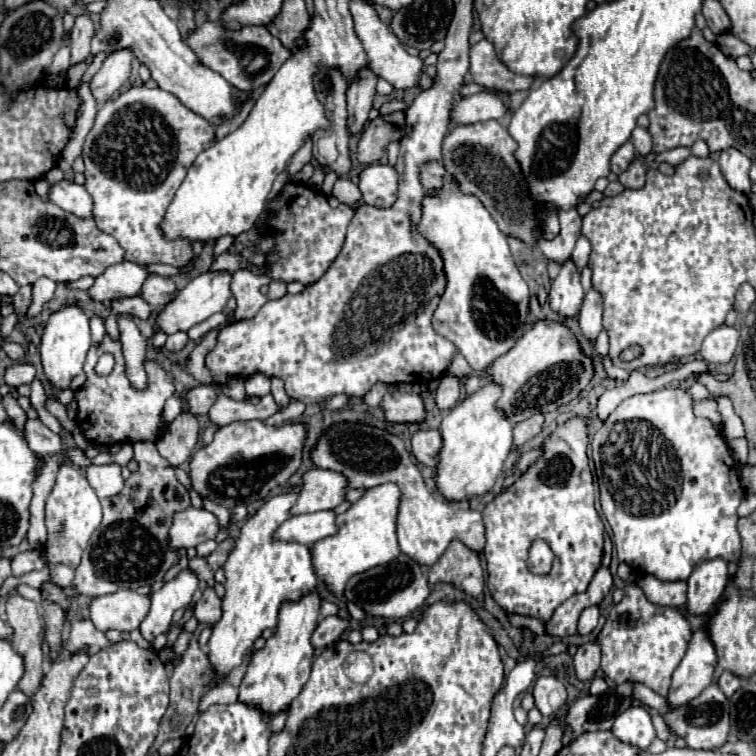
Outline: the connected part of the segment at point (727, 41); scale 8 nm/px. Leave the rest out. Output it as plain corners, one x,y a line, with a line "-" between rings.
733,34
727,36
717,36
717,46
721,48
721,52
729,58
739,58
739,56
751,56
753,48
747,46
745,42
741,42
739,38
735,38

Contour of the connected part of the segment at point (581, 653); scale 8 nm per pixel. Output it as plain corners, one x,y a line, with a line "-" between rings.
591,638
589,642
581,644
573,656
573,664
575,664
575,674
579,680
591,680
599,668
599,660
601,660
601,648
597,638

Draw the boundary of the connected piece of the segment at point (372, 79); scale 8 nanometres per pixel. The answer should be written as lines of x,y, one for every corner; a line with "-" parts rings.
363,70
361,78
347,90
347,130
349,136
359,136
367,124
371,102
375,96
377,76
371,70

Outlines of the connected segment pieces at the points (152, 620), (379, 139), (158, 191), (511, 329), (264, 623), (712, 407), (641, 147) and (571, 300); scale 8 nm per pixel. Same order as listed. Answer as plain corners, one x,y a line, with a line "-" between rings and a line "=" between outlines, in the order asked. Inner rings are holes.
185,568
177,574
177,578
167,582
161,590
155,590
151,596
151,612
139,626
143,638
151,642
155,636
165,634
169,630
173,612
193,602
197,586
199,586
197,574
=
393,112
387,116
379,116
359,138
357,158
363,164
371,164
383,156
383,150
391,140
399,140
405,134
405,112
=
131,86
131,88
123,90
117,98
107,100
107,102
99,108
97,118
95,118
95,126
93,126
91,132
87,134
85,146
83,146
85,188
87,188
87,192
91,194
91,198
93,198
93,202
95,202
95,206
93,206
93,220
97,222
97,228
99,228
101,232
107,232
109,236
113,236
113,238
119,242
119,246
125,250
125,260
135,262
135,264
141,264
141,266
149,266
149,264
171,264
171,266
177,266
177,268
183,268
183,266
187,266
187,264
191,262
191,258
193,258
191,242
189,242
187,238
175,238
175,240
165,238
165,236
163,236
163,230
161,230
161,224
163,224
163,216
165,216
165,212
167,212
167,208
169,208
169,204
171,204
171,200
173,200
177,188
179,188
181,182
185,180
185,174
187,174
187,170
191,168
193,160
197,158
197,154
201,154
203,150
211,148
213,144
215,144
215,126
213,126
211,122
207,122
205,118
197,116
195,112
191,112
189,108
185,108
173,94
163,92
161,88
153,88
153,90
151,90
151,88
145,88
145,86
139,86
139,88
=
445,176
445,186
423,200
419,232
439,248
447,274
447,288
433,314
433,328
451,340
475,372
509,352
523,336
529,290
521,278
507,238
491,214
475,196
461,194
459,186
=
291,486
287,492
269,498
257,514
245,522
223,566
227,576
223,616
213,626
209,638
209,660
217,674
229,674
243,662
243,654
251,650
261,632
277,626
277,612
283,600
297,600
317,584
311,548
299,542
281,542
273,536
275,530
293,516
291,508
295,506
299,492
301,486
=
695,400
695,412
699,412
701,416
707,416
707,418
718,427
723,425
723,416
721,416
721,412
717,410
717,404
715,404
715,402
=
637,126
635,130
633,130
633,134
631,134
631,142
633,142
633,146
635,146
635,150
639,152
639,154
643,154
643,156
647,156
649,152
651,152
651,134
645,130
645,128
641,128
641,126
=
569,258
565,260
559,276
551,284
549,292
551,308
563,316
577,316
583,296
585,290
581,286
581,272
575,266
575,262

